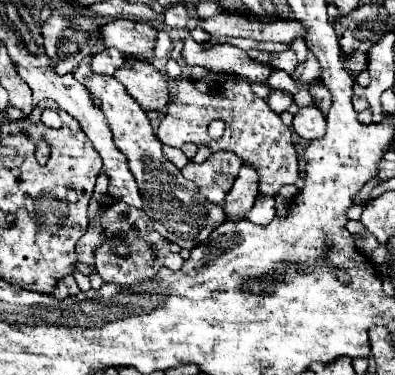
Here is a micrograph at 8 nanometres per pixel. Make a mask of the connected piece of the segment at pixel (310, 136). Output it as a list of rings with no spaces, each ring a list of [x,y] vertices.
[[[306,106],[300,108],[298,114],[294,116],[294,132],[304,138],[304,140],[314,140],[324,136],[326,132],[326,118],[316,106]]]

